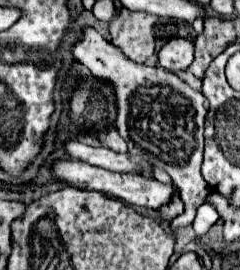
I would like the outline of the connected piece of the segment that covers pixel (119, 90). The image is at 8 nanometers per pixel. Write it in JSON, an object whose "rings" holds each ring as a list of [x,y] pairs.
{"rings":[[[83,27],[81,39],[71,47],[73,57],[85,65],[95,77],[109,81],[117,95],[117,131],[129,145],[131,157],[161,167],[169,173],[173,183],[181,189],[185,213],[169,223],[171,233],[187,227],[195,219],[197,207],[209,195],[209,185],[201,175],[203,161],[203,121],[205,121],[205,95],[189,87],[175,73],[163,67],[133,63],[113,43],[101,37],[93,27]]]}

